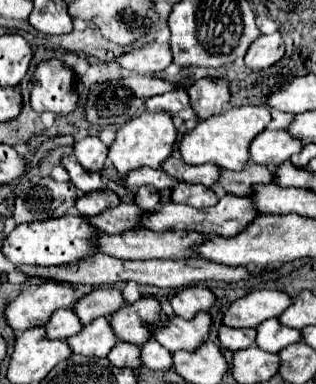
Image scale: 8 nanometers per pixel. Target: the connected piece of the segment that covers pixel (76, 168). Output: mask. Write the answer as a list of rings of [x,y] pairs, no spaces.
[[[65,157],[63,159],[63,167],[67,169],[67,173],[71,177],[71,183],[77,187],[79,195],[93,193],[93,191],[103,191],[105,189],[101,173],[89,173],[89,171],[85,171],[73,157]]]

